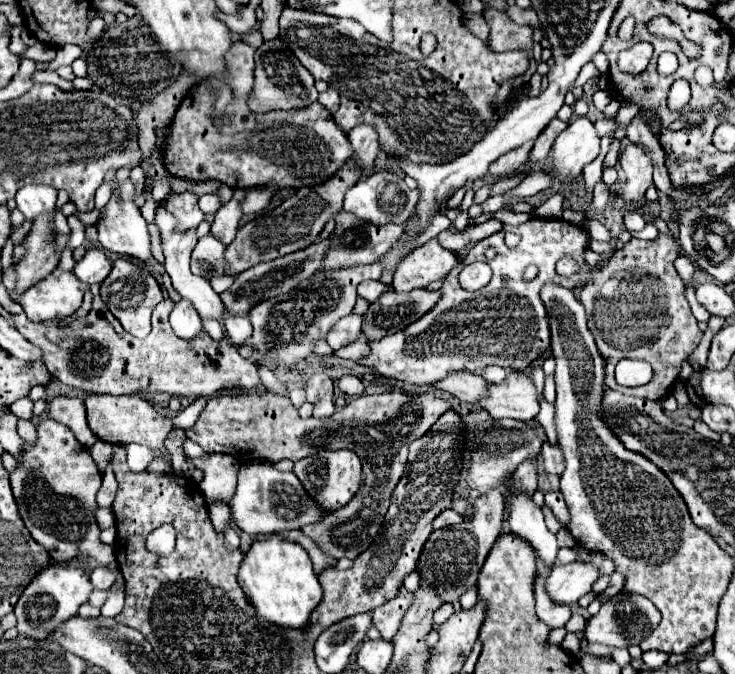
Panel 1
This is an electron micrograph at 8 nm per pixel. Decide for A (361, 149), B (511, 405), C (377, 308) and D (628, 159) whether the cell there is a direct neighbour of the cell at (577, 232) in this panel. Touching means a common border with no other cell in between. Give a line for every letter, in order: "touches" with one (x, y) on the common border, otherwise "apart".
A: apart
B: touches (519, 369)
C: touches (409, 323)
D: apart

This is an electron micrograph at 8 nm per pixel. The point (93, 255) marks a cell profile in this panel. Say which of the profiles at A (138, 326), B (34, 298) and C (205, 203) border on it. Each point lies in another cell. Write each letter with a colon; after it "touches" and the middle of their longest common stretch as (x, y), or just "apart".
A: touches (108, 273)
B: touches (79, 279)
C: apart

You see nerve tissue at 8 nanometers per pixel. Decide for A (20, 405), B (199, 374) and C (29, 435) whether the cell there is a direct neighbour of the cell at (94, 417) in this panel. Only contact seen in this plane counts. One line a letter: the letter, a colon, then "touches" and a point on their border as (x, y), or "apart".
A: apart
B: touches (115, 395)
C: apart

